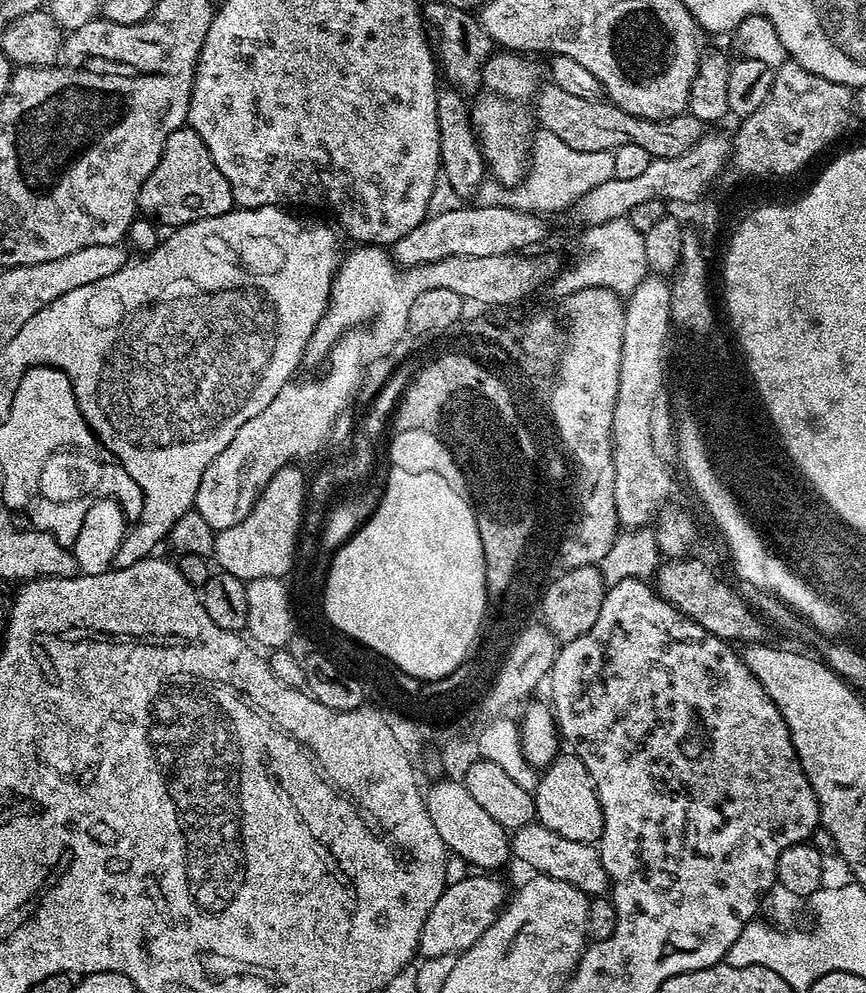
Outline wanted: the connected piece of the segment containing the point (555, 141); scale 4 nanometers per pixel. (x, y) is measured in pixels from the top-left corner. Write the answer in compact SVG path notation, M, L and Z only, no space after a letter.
M540 130L535 133L528 167L523 180L515 186L505 186L499 182L481 184L478 193L483 206L501 204L503 208L517 208L523 212L549 214L555 208L571 209L591 188L602 186L614 177L614 158L611 152L587 152L570 150L558 134Z

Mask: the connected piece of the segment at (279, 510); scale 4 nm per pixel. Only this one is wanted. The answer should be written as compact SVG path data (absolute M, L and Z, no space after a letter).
M303 467L279 468L274 478L264 484L250 514L238 526L216 532L212 556L219 571L234 574L234 578L245 582L254 578L284 578L293 571L306 501L306 474L300 468Z

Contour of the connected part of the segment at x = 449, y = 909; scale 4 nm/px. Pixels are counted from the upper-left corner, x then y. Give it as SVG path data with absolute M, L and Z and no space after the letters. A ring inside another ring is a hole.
M467 874L460 881L448 884L434 902L434 910L426 918L420 931L421 957L450 956L466 951L500 917L506 903L506 892L492 874ZM476 875L476 876L473 876Z

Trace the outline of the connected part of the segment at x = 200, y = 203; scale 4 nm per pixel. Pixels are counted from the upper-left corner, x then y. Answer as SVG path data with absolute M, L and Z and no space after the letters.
M191 126L174 130L174 134L166 138L158 166L154 166L150 178L142 182L139 211L157 225L179 226L202 218L214 218L233 211L233 208L230 182L226 182L222 170L214 166L214 158L210 158L206 142L198 138Z

